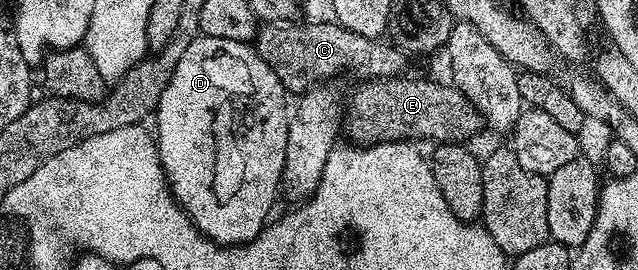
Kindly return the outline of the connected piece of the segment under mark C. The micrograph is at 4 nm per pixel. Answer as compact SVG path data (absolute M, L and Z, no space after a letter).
M265 22L257 29L255 51L271 66L286 93L304 94L322 82L329 82L340 72L354 72L357 78L387 80L402 75L406 53L392 42L368 40L341 24L297 24L298 22Z

